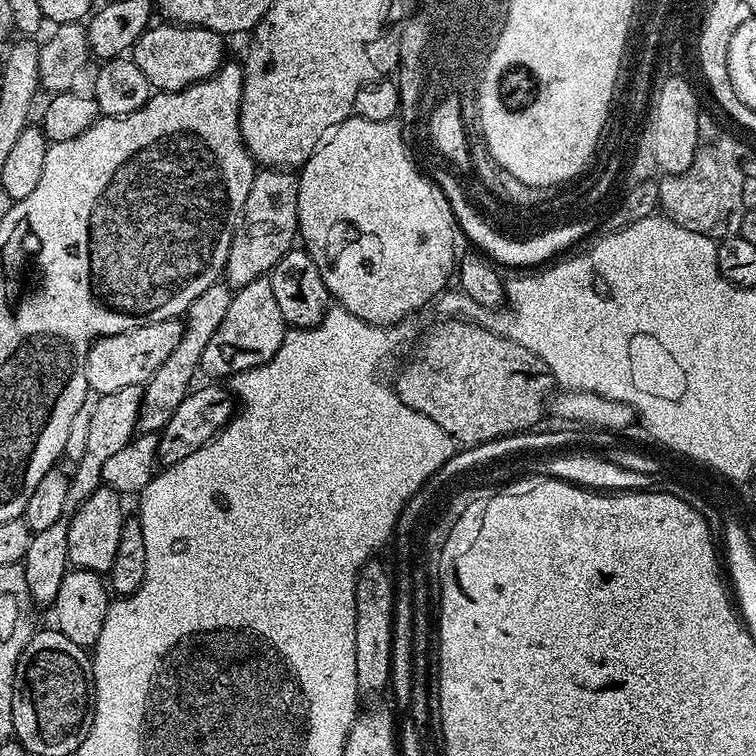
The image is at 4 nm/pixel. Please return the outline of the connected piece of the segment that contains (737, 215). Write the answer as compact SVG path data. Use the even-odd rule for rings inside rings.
M701 114L698 118L698 146L694 162L690 162L685 172L676 176L665 175L663 179L659 181L659 211L672 223L694 230L694 234L708 236L713 242L739 233L746 211L742 202L745 176L740 144L715 115ZM702 122L710 122L708 132L704 132Z

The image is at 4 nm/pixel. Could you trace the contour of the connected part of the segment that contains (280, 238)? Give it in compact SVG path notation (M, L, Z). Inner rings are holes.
M285 169L257 171L227 255L224 278L229 287L237 289L263 279L295 245L299 233L298 180L295 173Z

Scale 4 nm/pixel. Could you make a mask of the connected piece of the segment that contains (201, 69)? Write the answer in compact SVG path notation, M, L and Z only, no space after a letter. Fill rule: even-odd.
M160 22L142 33L130 49L130 58L146 74L156 92L177 92L211 76L225 63L225 37L214 30L189 28L182 24Z

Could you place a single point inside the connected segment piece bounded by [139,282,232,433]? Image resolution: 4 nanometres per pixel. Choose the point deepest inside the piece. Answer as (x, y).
(167, 387)

